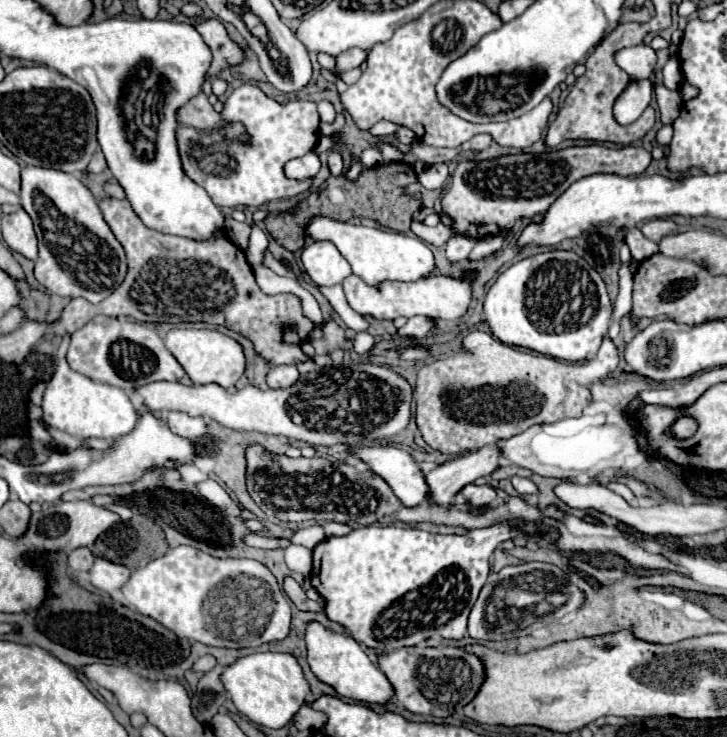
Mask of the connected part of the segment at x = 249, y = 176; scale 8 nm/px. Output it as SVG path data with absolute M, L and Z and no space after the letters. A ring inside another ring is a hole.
M243 84L227 98L223 118L249 126L251 144L225 140L219 132L201 132L187 126L177 130L179 154L185 174L203 186L217 206L263 206L309 192L313 178L291 180L285 176L283 166L293 158L305 156L313 150L313 146L317 146L319 114L315 102L291 100L287 104L279 104L277 100L265 96L259 86Z

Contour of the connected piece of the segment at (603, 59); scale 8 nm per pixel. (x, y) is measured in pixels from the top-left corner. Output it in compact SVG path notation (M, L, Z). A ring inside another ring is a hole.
M657 10L655 18L647 24L619 24L609 36L605 36L601 40L601 44L593 50L593 54L587 58L585 66L587 72L577 78L577 82L571 86L557 118L553 120L553 124L549 126L547 132L547 146L557 146L561 140L569 140L569 138L581 138L581 140L597 140L597 142L615 142L615 144L633 144L637 140L641 140L655 124L655 110L647 108L645 114L641 114L633 124L621 126L617 124L617 120L613 118L613 104L617 100L617 96L625 90L625 86L631 82L629 74L623 72L615 62L613 62L613 54L617 50L621 50L623 46L637 46L643 42L643 36L651 30L655 30L655 26L651 26L653 22L671 22L671 10Z

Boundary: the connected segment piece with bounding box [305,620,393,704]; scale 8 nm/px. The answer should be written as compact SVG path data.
M309 620L305 630L305 644L307 644L307 662L313 674L319 680L333 686L339 696L365 702L365 704L371 704L371 702L385 704L393 696L393 688L387 676L367 658L363 646L357 644L357 640L353 640L351 636L343 632L327 630L317 620Z

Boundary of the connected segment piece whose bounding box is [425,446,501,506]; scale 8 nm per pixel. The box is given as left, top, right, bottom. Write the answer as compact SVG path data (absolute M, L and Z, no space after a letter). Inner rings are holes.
M483 446L475 452L467 452L455 460L439 464L425 476L425 482L429 484L429 504L449 506L463 486L481 476L489 476L495 468L499 468L499 464L501 454L495 446Z

